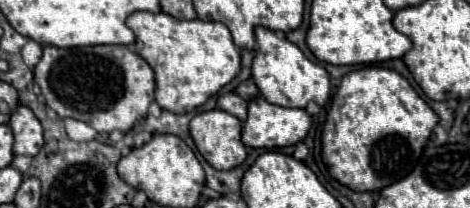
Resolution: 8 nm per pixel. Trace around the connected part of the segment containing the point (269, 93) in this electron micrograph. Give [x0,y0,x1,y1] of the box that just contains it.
[253,26,331,108]

